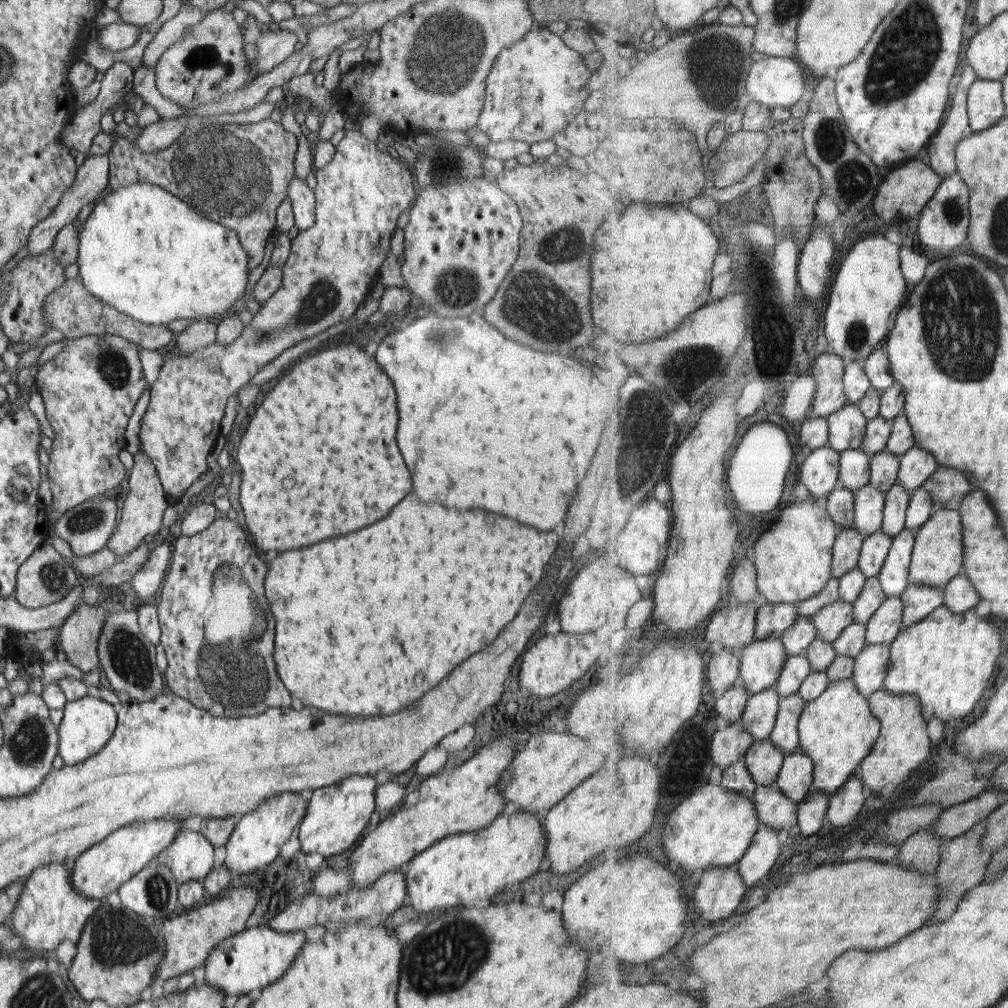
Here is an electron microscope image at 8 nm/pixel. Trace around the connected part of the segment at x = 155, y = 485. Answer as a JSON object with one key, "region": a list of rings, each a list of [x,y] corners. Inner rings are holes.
{"region":[[[140,449],[134,454],[133,459],[134,465],[128,479],[130,490],[126,500],[124,500],[124,506],[122,506],[122,516],[120,516],[120,522],[118,522],[115,531],[107,543],[108,549],[113,554],[120,555],[121,557],[139,548],[142,542],[144,542],[143,539],[145,536],[163,532],[163,519],[168,506],[166,492],[162,488],[162,482],[158,478],[156,466],[152,464],[150,456],[144,450]]]}

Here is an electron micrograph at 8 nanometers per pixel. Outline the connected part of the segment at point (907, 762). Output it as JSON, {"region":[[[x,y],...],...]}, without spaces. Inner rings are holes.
{"region":[[[886,688],[880,689],[870,697],[874,713],[884,723],[883,736],[880,737],[872,754],[864,760],[861,768],[857,770],[858,777],[863,777],[866,784],[874,792],[888,792],[901,782],[906,782],[914,770],[922,768],[922,764],[932,758],[934,741],[930,736],[928,724],[930,722],[924,715],[922,697],[916,694],[898,694]]]}

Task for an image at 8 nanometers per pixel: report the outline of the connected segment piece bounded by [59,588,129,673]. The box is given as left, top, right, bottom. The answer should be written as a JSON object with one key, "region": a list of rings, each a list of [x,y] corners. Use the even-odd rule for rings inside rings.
{"region":[[[115,588],[107,589],[108,590],[104,591],[106,592],[106,597],[108,597],[108,602],[101,601],[98,603],[98,606],[96,606],[96,604],[90,605],[83,601],[78,608],[74,608],[74,612],[72,612],[70,616],[66,618],[65,623],[60,626],[59,639],[64,655],[72,665],[84,673],[89,673],[100,666],[100,659],[98,659],[97,656],[97,641],[98,635],[100,635],[100,629],[102,629],[102,625],[104,625],[104,619],[106,619],[110,613],[126,610],[129,607],[127,601],[123,601],[122,593],[119,593]],[[110,591],[120,597],[120,602],[116,602],[116,598],[112,600]]]}

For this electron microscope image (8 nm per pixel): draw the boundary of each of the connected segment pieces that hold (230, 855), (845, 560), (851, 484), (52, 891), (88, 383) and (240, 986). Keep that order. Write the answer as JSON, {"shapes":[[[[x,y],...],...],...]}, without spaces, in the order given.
{"shapes":[[[[284,792],[264,799],[254,811],[240,816],[228,842],[224,865],[228,870],[240,874],[249,874],[268,867],[276,858],[280,858],[280,850],[284,842],[290,838],[294,828],[300,824],[307,811],[307,804],[300,793]]],[[[856,527],[847,528],[835,547],[835,577],[842,578],[859,567],[867,536]]],[[[863,448],[842,451],[842,478],[846,487],[857,491],[871,483],[873,455]]],[[[66,861],[36,867],[23,884],[10,924],[14,936],[22,937],[23,947],[32,950],[33,956],[42,957],[48,950],[56,951],[64,939],[77,943],[88,917],[105,901],[80,895],[70,882],[71,867],[72,864]]],[[[90,334],[79,338],[64,337],[62,341],[62,351],[40,366],[35,377],[38,392],[43,398],[46,417],[55,434],[52,439],[53,451],[44,457],[43,468],[43,475],[50,478],[49,499],[52,505],[49,504],[44,509],[49,527],[74,506],[102,496],[106,490],[118,489],[126,474],[124,465],[118,459],[120,450],[126,448],[124,432],[142,392],[148,388],[138,357],[140,350],[130,339],[114,334]]],[[[268,924],[254,926],[218,943],[205,962],[205,982],[222,990],[226,997],[257,994],[288,970],[305,943],[304,931],[280,932]]]]}

